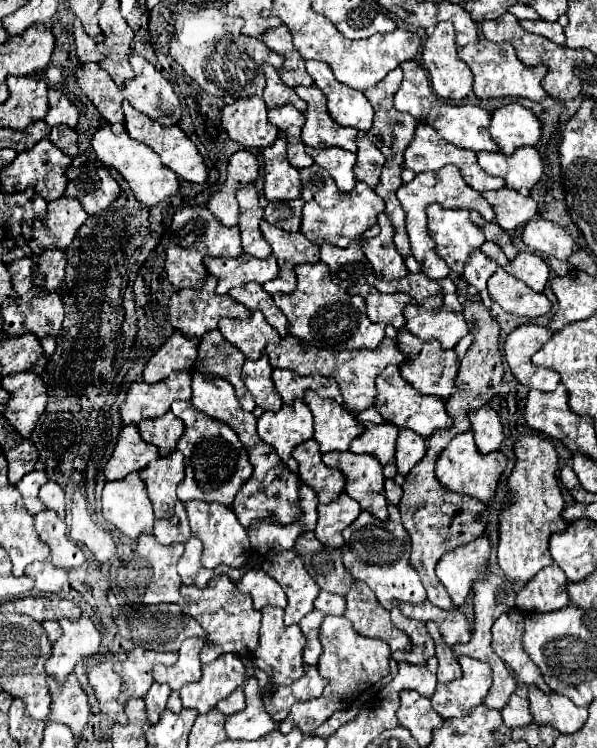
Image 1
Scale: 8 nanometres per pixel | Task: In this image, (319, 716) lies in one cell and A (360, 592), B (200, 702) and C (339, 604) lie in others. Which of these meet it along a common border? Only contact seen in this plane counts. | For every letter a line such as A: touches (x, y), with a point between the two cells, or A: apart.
A: touches (367, 636)
B: apart
C: touches (334, 615)

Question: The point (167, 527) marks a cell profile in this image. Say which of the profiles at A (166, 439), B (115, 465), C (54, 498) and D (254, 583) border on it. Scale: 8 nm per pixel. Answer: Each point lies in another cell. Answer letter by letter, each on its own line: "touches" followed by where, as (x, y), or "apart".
A: apart
B: apart
C: apart
D: apart

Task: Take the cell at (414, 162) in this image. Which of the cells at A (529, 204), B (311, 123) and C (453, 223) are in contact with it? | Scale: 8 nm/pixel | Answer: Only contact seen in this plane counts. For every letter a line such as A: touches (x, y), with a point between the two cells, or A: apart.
A: touches (494, 189)
B: apart
C: apart

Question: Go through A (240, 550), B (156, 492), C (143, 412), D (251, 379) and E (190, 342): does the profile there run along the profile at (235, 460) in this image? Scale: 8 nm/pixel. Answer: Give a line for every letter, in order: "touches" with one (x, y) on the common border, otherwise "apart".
A: touches (209, 502)
B: touches (184, 471)
C: touches (176, 400)
D: apart
E: apart

